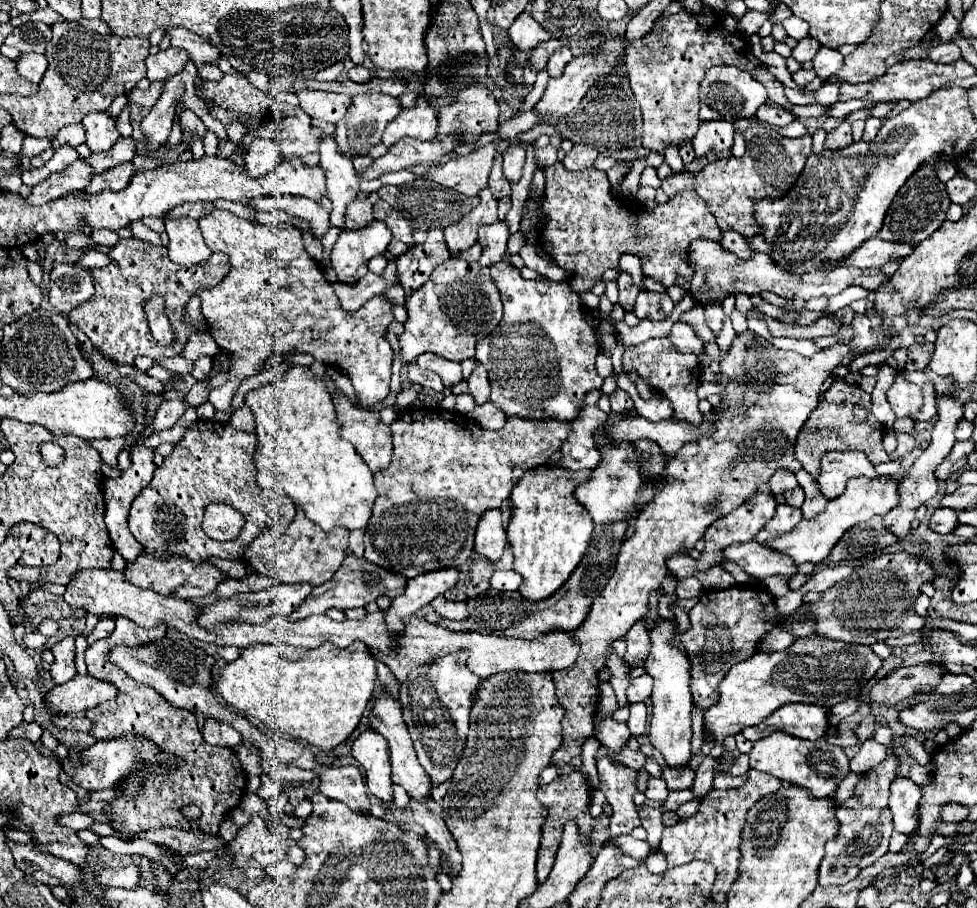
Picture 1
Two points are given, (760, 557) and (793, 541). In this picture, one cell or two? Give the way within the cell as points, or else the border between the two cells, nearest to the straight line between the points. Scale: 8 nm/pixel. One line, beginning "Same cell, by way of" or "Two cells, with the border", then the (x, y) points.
Two cells, with the border (764, 544), (765, 547), (769, 548), (769, 551), (792, 559), (792, 562), (797, 567)

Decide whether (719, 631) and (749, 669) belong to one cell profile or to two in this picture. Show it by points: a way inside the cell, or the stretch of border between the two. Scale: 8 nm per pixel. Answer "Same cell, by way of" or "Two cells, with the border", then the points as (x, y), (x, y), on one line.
Two cells, with the border (704, 711), (709, 705), (717, 702), (717, 697), (719, 696), (718, 686), (724, 679), (724, 676), (728, 674), (730, 668), (747, 660), (757, 651)

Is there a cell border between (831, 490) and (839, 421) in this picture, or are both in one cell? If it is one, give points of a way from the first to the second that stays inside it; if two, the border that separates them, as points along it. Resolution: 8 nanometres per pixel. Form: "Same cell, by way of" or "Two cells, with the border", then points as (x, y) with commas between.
Two cells, with the border (815, 477), (819, 476), (821, 461), (826, 452), (862, 451), (868, 456), (870, 462), (875, 465)

